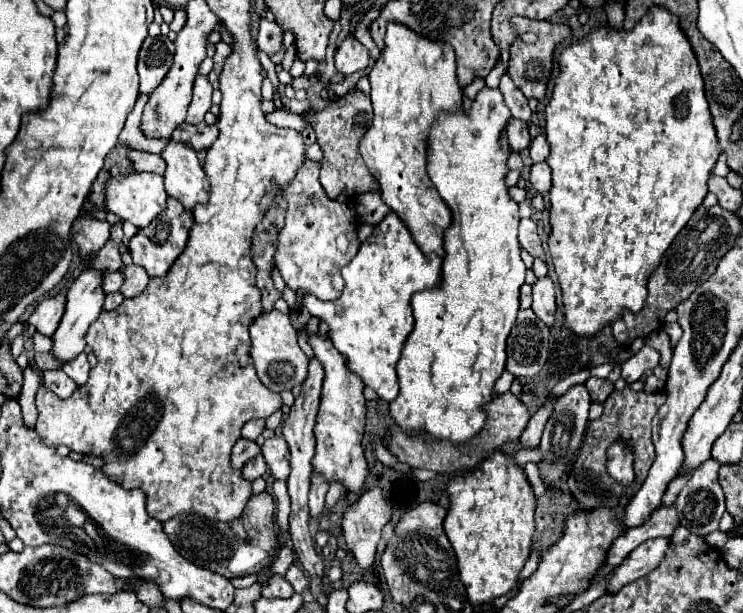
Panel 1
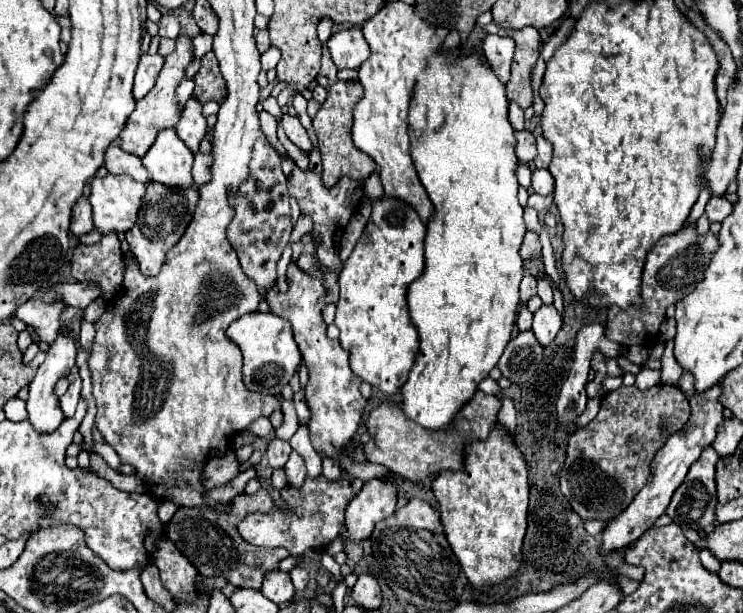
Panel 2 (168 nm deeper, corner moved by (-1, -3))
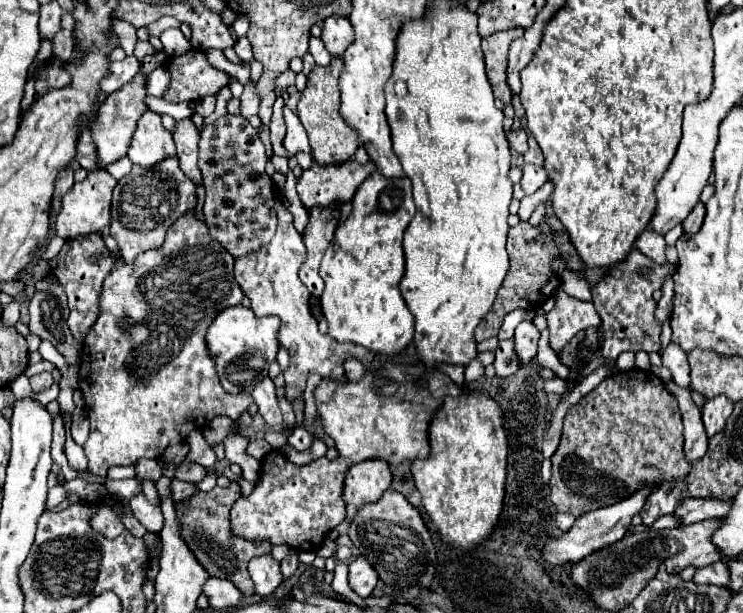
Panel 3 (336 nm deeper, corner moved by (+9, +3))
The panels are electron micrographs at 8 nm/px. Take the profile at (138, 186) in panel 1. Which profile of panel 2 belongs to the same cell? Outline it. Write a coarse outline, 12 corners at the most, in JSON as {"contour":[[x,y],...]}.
{"contour":[[129,175],[95,177],[95,229],[129,231],[145,189]]}

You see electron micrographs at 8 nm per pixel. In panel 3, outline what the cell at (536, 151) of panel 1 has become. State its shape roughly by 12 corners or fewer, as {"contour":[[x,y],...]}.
{"contour":[[533,137],[523,155],[525,163],[543,165],[543,153]]}

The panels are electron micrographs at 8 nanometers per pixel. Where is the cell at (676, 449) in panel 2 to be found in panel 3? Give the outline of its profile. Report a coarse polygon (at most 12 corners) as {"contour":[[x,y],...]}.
{"contour":[[643,487],[615,505],[577,517],[543,545],[543,563],[577,563],[627,535]]}

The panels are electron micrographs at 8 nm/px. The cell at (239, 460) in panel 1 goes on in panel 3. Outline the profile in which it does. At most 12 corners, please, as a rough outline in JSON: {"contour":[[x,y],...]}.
{"contour":[[181,463],[177,479],[199,483],[207,471],[197,463]]}

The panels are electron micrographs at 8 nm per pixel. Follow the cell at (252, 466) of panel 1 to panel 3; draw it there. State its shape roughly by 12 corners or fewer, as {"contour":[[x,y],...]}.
{"contour":[[171,481],[171,499],[179,503],[197,493],[193,483]]}

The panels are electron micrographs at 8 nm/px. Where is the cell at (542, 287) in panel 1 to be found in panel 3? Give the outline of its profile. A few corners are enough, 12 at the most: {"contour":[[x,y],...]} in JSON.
{"contour":[[531,321],[517,325],[513,341],[519,365],[537,355],[539,331]]}

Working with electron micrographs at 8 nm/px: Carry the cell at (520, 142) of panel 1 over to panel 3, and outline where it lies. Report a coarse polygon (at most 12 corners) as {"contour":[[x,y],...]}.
{"contour":[[523,129],[509,131],[507,139],[519,155],[527,149],[527,133]]}

